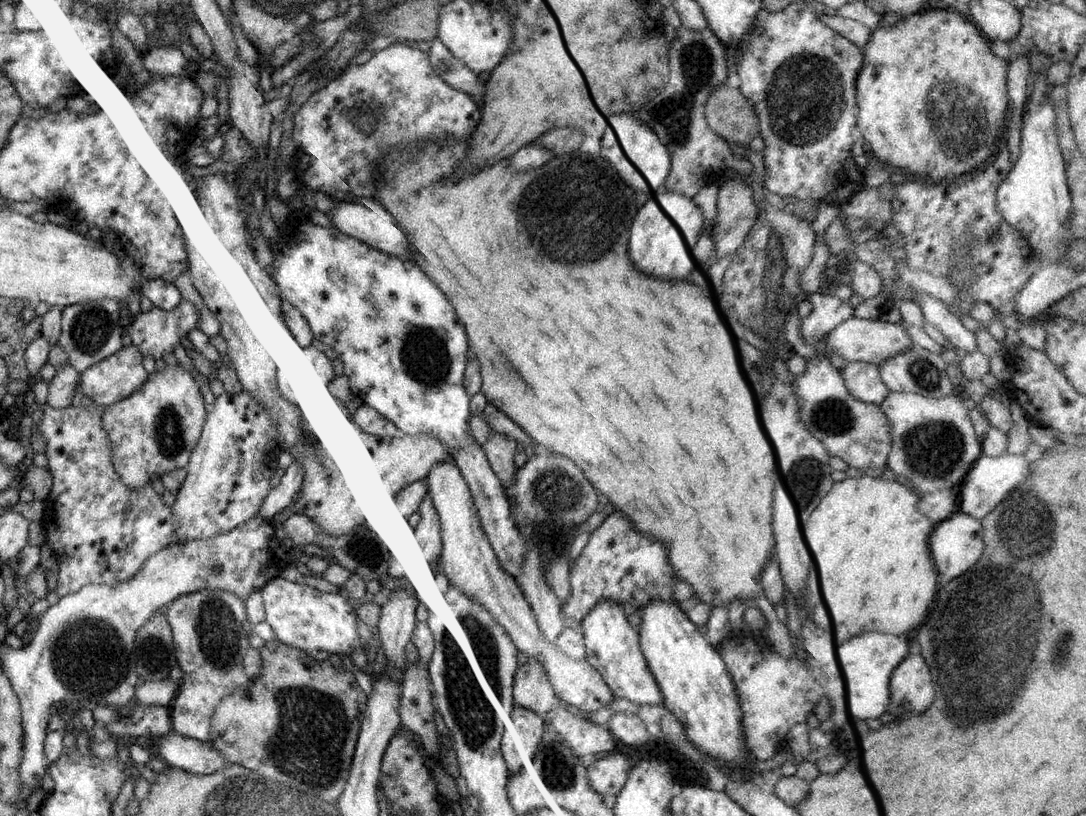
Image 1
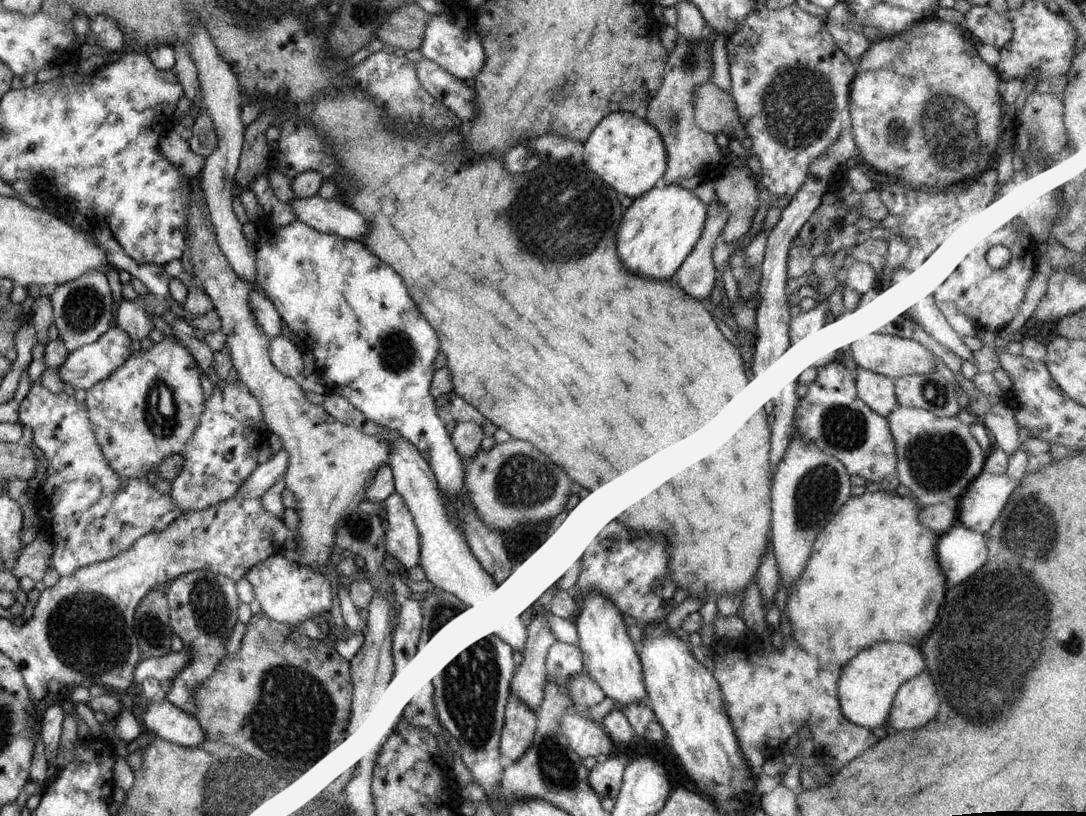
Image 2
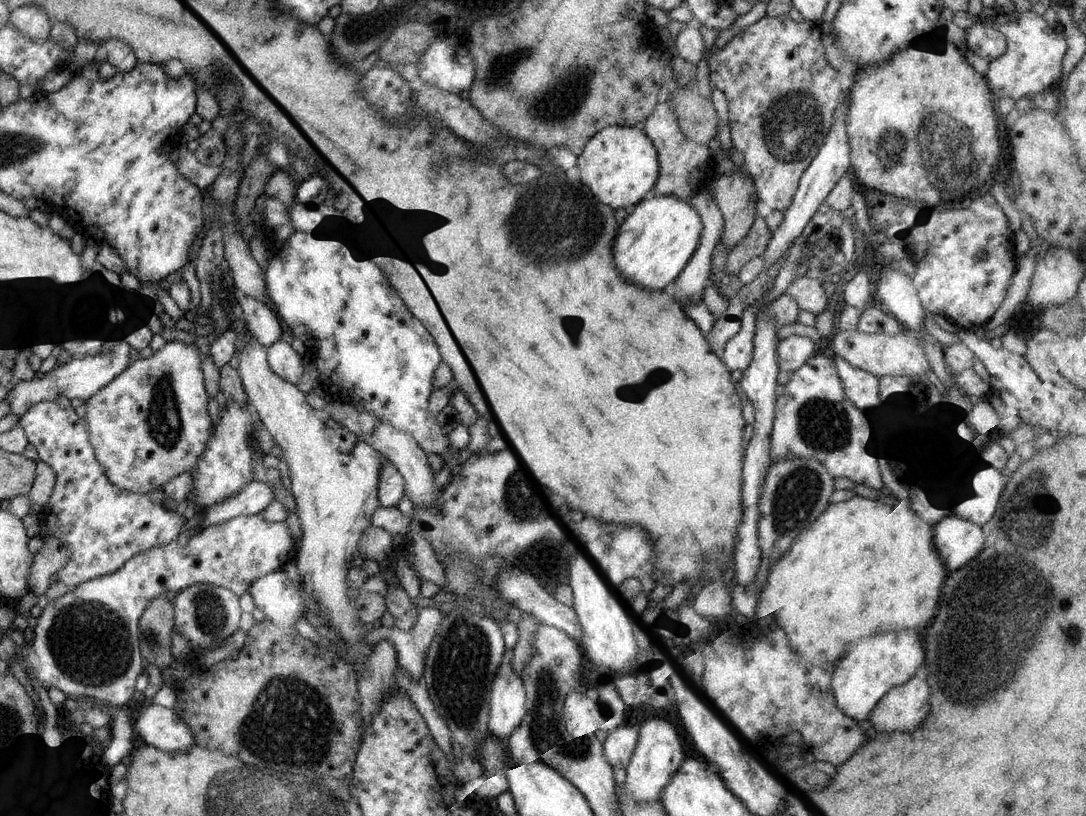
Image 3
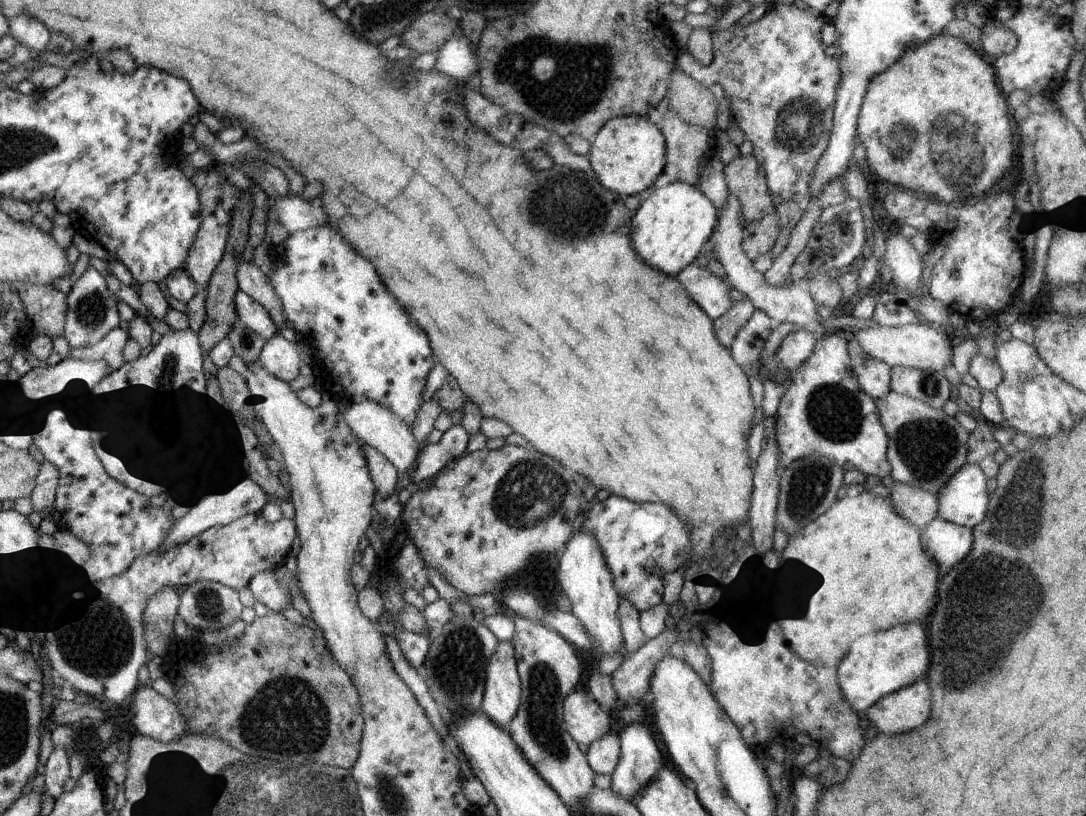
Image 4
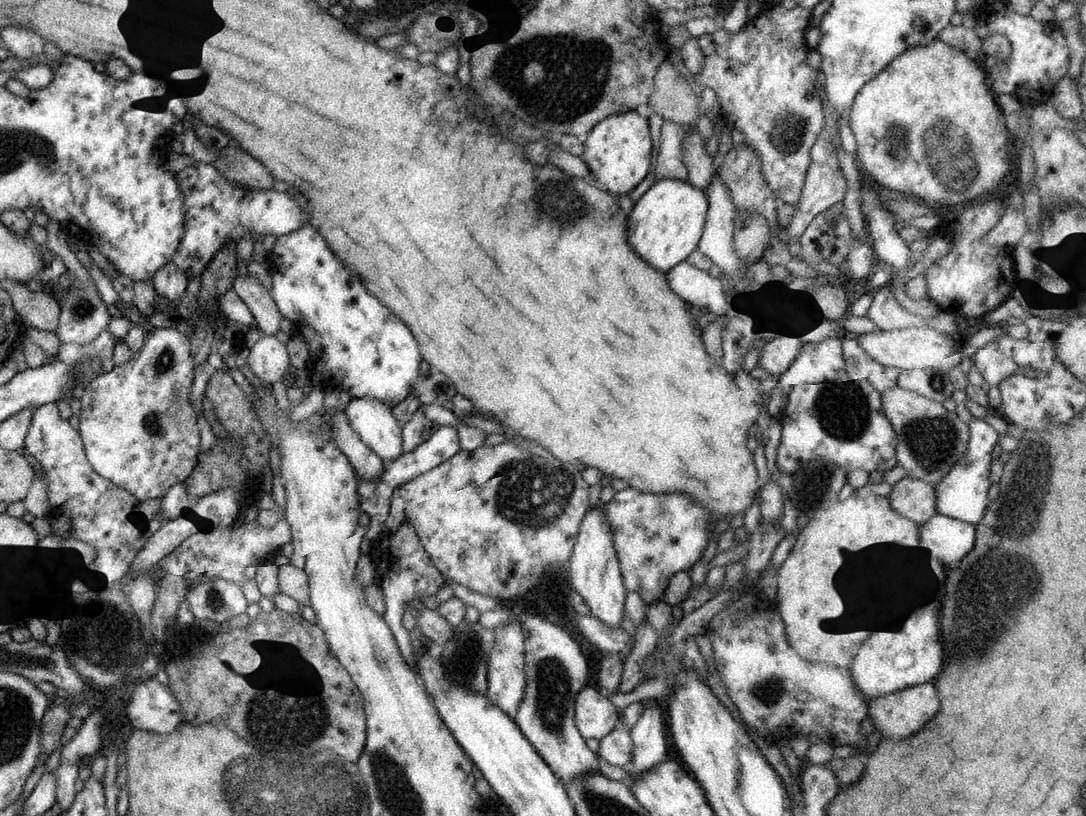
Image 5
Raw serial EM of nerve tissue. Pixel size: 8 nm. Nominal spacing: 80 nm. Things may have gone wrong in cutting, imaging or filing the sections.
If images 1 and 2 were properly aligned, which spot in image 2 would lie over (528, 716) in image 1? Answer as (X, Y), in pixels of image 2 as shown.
(526, 722)

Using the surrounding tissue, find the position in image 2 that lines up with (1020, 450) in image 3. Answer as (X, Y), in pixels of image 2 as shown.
(1019, 460)

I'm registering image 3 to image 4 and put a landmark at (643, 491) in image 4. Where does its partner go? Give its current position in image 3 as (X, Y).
(625, 505)

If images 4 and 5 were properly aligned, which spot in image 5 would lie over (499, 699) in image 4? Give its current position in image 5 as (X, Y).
(507, 697)

